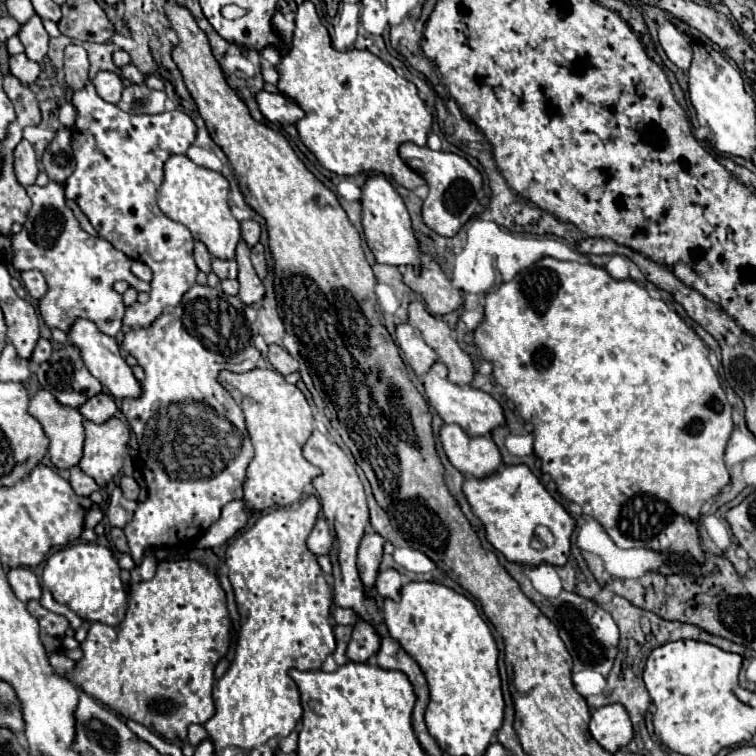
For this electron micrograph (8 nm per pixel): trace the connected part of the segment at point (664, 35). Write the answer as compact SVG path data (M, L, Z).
M671 22L659 26L659 42L667 54L667 58L679 66L683 72L689 72L691 60L693 60L693 50L691 42L687 40L685 34L681 34Z

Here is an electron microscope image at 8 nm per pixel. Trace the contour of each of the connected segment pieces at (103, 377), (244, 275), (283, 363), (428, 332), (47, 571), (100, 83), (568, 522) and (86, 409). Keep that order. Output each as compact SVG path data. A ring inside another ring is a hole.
M77 320L73 324L73 328L69 330L69 342L75 344L81 350L81 358L85 360L85 366L89 368L89 372L105 386L105 390L115 396L115 398L139 398L143 394L141 382L133 376L131 366L125 362L125 358L119 352L119 346L115 342L115 338L107 336L105 332L101 332L93 322L89 320Z
M241 240L237 244L237 254L235 254L235 260L239 264L239 284L241 284L241 290L239 290L239 298L243 300L243 304L255 304L263 298L265 294L265 288L263 288L263 282L261 278L257 276L253 264L251 264L251 258L249 258L249 246L245 240Z
M271 344L271 346L269 346L267 358L269 358L269 362L273 364L273 368L275 368L279 374L283 374L283 376L299 370L299 362L297 362L285 348L281 348L281 346L277 346L277 344Z
M419 300L409 304L409 322L411 326L421 330L425 342L437 352L439 360L449 368L449 380L459 386L471 384L475 376L475 366L469 354L455 342L451 328L443 320L433 318Z
M79 542L61 548L47 558L43 568L43 586L51 590L57 602L69 606L79 618L117 626L125 618L127 610L127 596L119 572L121 568L109 548L91 542Z
M99 72L95 78L93 78L93 84L97 88L97 94L105 100L105 102L111 102L111 104L117 104L119 98L121 98L121 92L123 92L123 82L121 78L115 74L115 72Z
M525 464L501 466L493 476L481 478L481 480L467 478L463 484L463 492L473 508L473 514L483 522L487 540L509 562L515 562L519 566L531 566L531 568L539 564L551 564L551 566L567 564L575 520L567 514L567 510L555 498L551 498L545 486L537 480L537 476ZM539 524L547 526L555 536L555 544L545 550L531 548L533 530Z
M101 392L101 394L89 398L89 400L79 408L79 412L81 412L87 420L91 420L91 422L95 422L95 424L101 424L101 422L109 420L109 418L117 412L117 406L115 406L115 400L113 400L109 394L103 394L103 392Z

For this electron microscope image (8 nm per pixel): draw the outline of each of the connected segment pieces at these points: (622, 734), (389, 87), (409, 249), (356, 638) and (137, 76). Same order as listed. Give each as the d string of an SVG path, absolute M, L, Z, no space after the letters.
M609 704L597 708L591 716L589 732L611 754L627 746L633 738L633 726L623 704Z
M303 2L303 4L299 4L295 24L297 24L297 26L295 26L295 32L293 32L291 50L281 58L281 64L279 64L279 68L277 68L277 72L279 72L279 84L277 84L277 88L279 88L281 94L285 94L285 96L289 96L291 100L295 100L295 102L301 106L301 110L305 112L305 118L297 122L297 130L299 130L299 138L301 138L301 142L303 142L303 144L315 154L315 158L319 160L319 164L321 164L323 168L327 168L327 170L331 170L331 172L335 172L335 174L339 174L339 176L353 176L353 174L359 174L359 172L375 172L375 174L385 174L387 178L395 180L399 186L403 186L403 188L407 188L407 190L415 190L415 188L423 186L425 180L423 180L417 172L413 172L413 170L411 170L411 168L399 158L399 146L401 146L403 142L427 144L427 134L431 132L431 124L433 124L433 116L431 116L431 112L427 110L425 102L419 98L419 92L417 92L415 84L409 82L409 80L405 80L403 76L399 76L399 74L393 70L391 64L383 62L381 58L377 58L375 54L371 54L371 52L367 52L367 50L337 52L337 50L331 46L329 32L327 32L327 28L323 26L323 22L319 20L317 10L315 10L315 6L313 6L311 2Z
M371 176L365 186L363 186L363 234L365 234L365 242L369 246L369 250L373 252L375 260L381 262L381 264L391 264L391 266L403 266L403 264L409 264L413 268L419 268L421 266L421 248L419 248L419 242L413 234L413 228L411 228L411 218L409 218L409 212L405 208L405 202L403 198L397 194L397 190L393 188L393 184L385 178L385 176Z
M359 620L353 628L351 642L347 646L347 658L351 662L365 662L369 660L379 648L379 636L373 632L373 626L365 620Z
M133 64L121 68L121 74L123 74L127 80L131 80L133 84L143 84L143 82L145 82L145 76L143 76L143 74L133 66Z

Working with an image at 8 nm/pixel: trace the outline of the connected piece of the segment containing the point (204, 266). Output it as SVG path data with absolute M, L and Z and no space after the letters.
M195 242L195 262L197 262L197 268L205 274L211 272L211 254L207 250L207 246L203 242Z

